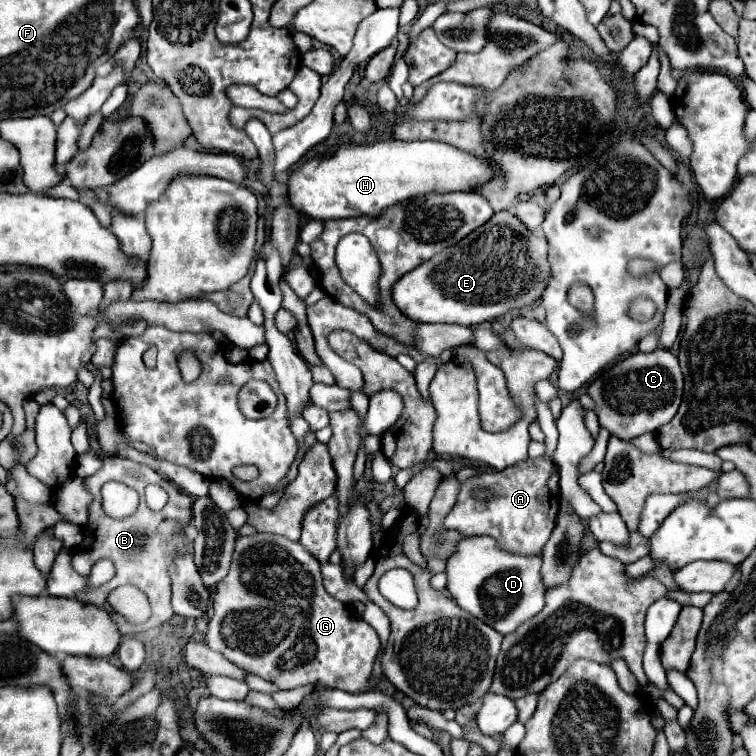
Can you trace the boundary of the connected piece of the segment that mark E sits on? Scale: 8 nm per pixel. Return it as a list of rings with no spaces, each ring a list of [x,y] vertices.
[[[498,211],[488,223],[460,243],[446,247],[432,259],[402,275],[392,285],[394,305],[416,323],[478,325],[494,321],[506,311],[536,301],[550,277],[546,239],[526,229],[510,211]]]

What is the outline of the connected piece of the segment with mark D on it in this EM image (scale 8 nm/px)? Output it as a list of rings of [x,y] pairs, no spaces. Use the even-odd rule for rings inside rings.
[[[492,537],[462,539],[446,563],[446,575],[446,589],[454,601],[502,635],[508,635],[544,607],[546,587],[540,579],[540,555],[524,557],[504,551]]]

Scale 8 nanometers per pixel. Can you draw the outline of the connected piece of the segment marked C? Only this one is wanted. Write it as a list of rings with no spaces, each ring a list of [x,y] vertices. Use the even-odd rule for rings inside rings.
[[[658,347],[652,353],[634,353],[600,373],[588,385],[586,393],[594,399],[594,411],[600,427],[608,429],[610,435],[630,439],[642,433],[652,433],[668,423],[680,407],[682,387],[684,379],[678,359],[668,349]]]

